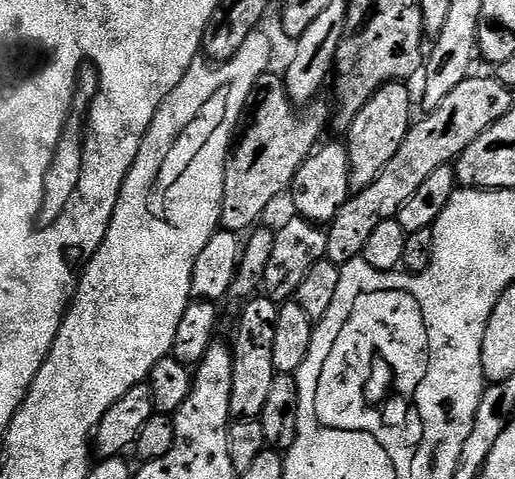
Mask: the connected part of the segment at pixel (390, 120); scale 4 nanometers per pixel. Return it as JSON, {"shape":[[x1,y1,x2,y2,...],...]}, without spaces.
{"shape":[[404,83,390,84,388,88,381,88,355,114,344,141,349,155,349,191,362,192,383,174,383,166,395,158,399,146,403,146,403,138,407,138,409,129,414,123,413,108,409,105,409,92]]}

